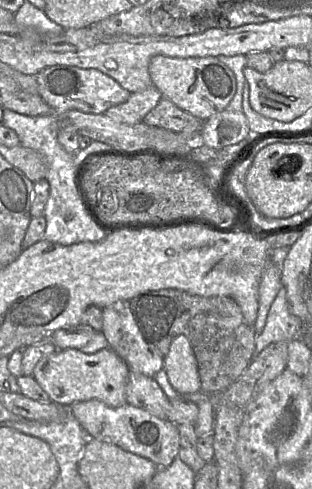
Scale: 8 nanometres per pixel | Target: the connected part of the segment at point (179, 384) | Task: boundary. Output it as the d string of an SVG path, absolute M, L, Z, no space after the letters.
M183 335L175 337L163 360L171 385L181 396L201 390L197 361L187 337Z

